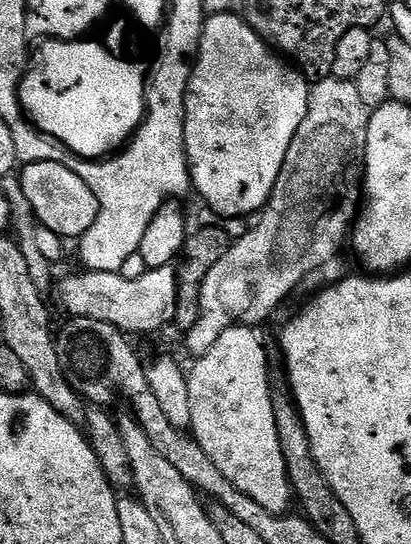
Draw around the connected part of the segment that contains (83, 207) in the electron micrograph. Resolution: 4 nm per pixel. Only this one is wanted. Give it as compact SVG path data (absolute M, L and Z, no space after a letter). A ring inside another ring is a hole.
M33 160L25 163L23 167L24 169L18 173L22 194L26 194L26 202L30 202L32 213L36 215L36 222L39 227L54 230L54 234L65 238L71 238L71 236L79 238L86 234L86 230L90 230L90 226L94 226L100 213L100 203L94 190L90 190L90 186L81 176L74 174L74 170L49 160Z

